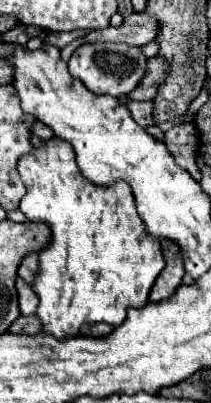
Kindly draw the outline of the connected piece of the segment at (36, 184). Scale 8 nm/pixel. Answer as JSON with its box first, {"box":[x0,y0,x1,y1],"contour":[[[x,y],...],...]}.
{"box":[18,138,164,340],"contour":[[[60,138],[46,140],[44,146],[34,148],[30,156],[22,156],[18,172],[26,184],[26,196],[20,200],[20,210],[30,222],[44,222],[50,226],[50,242],[38,252],[38,272],[32,280],[32,290],[40,298],[36,316],[42,322],[42,332],[58,340],[74,338],[84,324],[106,322],[120,326],[126,318],[126,308],[142,308],[148,302],[148,294],[158,274],[164,268],[164,256],[160,242],[144,234],[144,224],[136,218],[136,206],[126,182],[112,186],[94,186],[88,182],[74,160],[74,150]]]}

